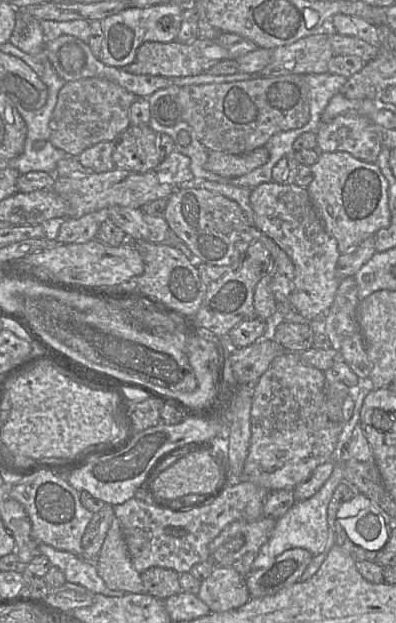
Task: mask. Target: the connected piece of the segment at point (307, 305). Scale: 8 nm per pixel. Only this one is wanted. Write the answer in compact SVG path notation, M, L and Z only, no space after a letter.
M272 181L262 183L252 189L250 204L254 212L255 227L272 239L294 265L295 277L289 305L310 323L319 323L336 296L339 285L336 264L341 254L336 240L328 234L317 214L307 188Z

